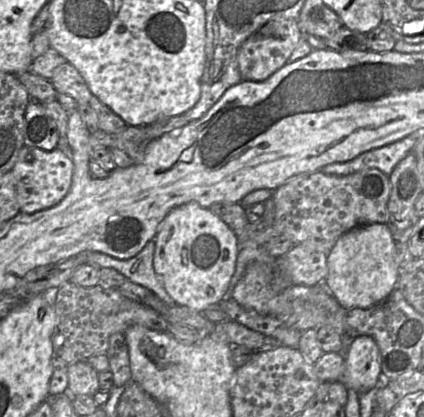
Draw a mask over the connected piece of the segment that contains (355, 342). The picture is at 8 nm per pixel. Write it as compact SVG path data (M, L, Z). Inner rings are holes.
M372 337L353 339L344 358L345 370L340 381L347 389L354 389L360 394L377 387L382 373L381 354Z

